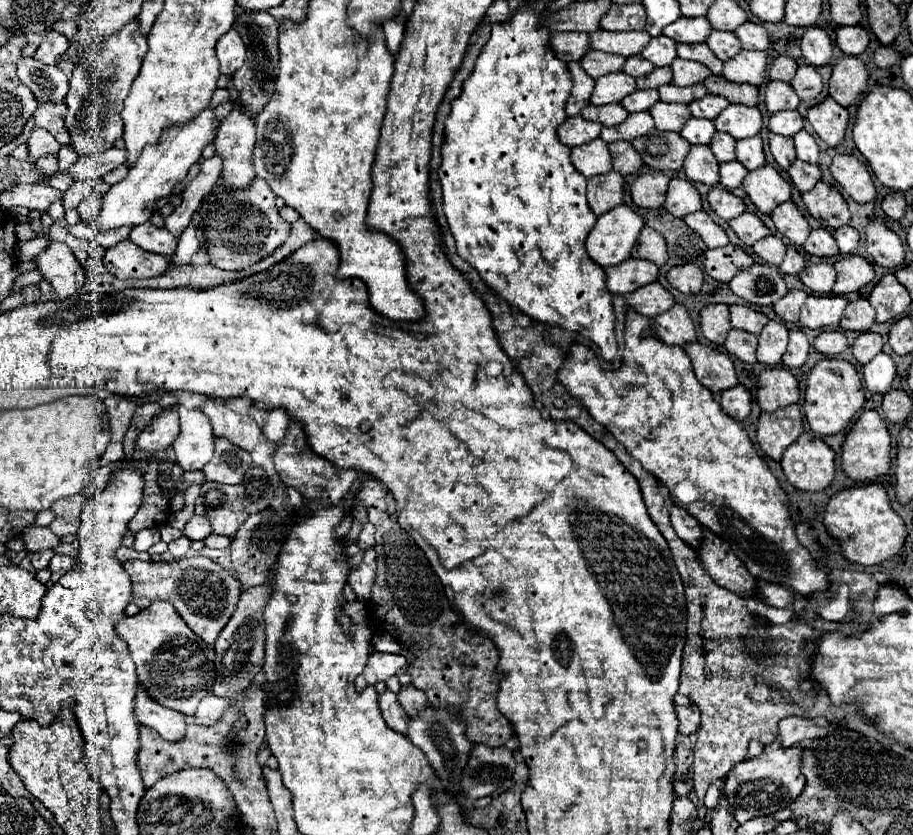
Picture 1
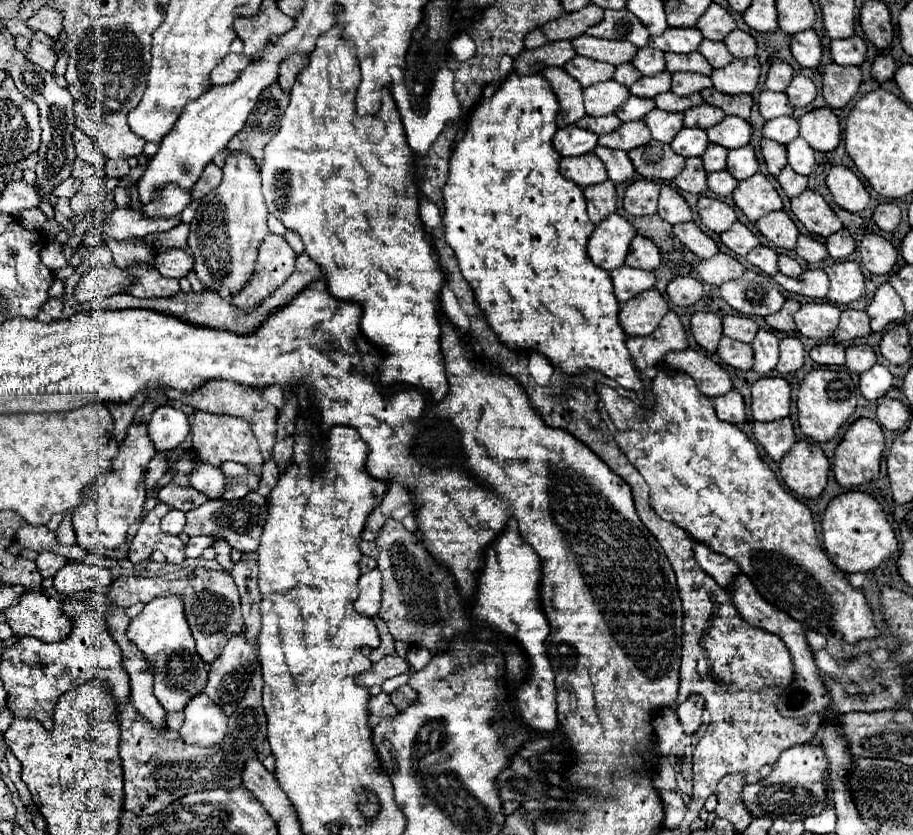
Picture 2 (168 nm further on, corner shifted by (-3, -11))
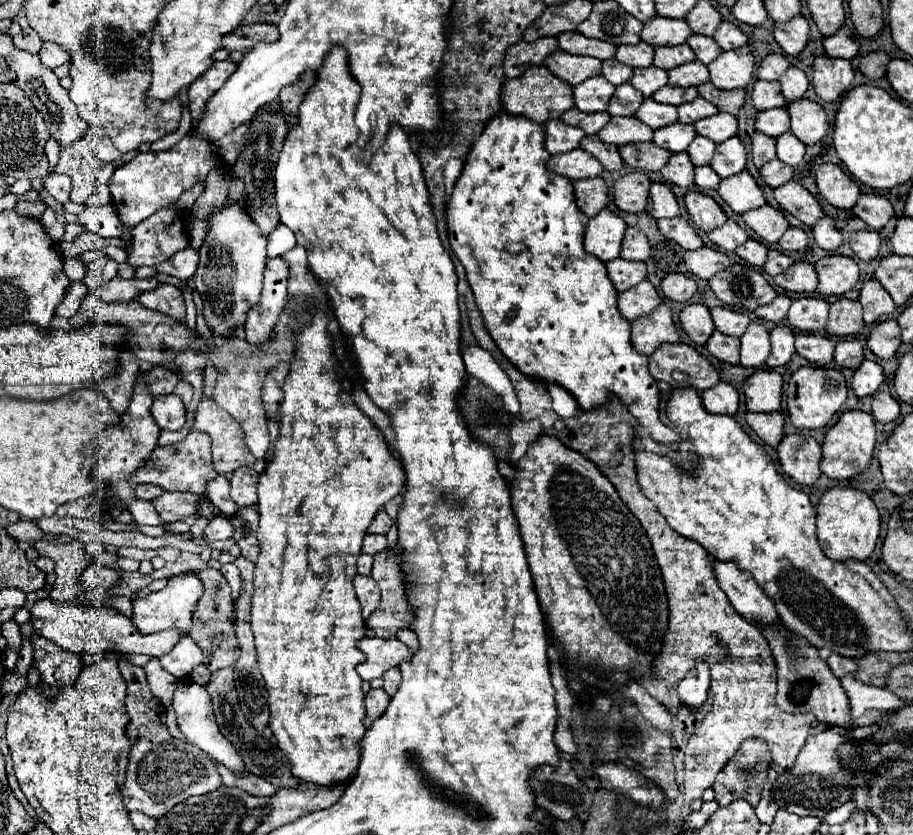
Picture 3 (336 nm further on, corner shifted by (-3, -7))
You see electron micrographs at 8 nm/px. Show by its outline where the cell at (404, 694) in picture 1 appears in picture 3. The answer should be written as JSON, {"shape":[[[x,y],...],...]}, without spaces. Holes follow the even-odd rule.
{"shape":[[[390,668],[384,676],[382,676],[382,680],[384,680],[384,690],[386,690],[386,694],[388,696],[392,696],[394,692],[396,692],[396,688],[398,688],[398,680],[402,680],[402,676],[400,676],[400,672],[398,672],[398,668]]]}

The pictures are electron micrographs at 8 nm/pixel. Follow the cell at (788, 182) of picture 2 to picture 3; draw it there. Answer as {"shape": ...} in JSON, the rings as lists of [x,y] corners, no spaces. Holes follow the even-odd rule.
{"shape":[[[770,160],[770,162],[766,162],[758,172],[760,172],[760,176],[764,178],[764,182],[766,182],[768,186],[776,188],[778,184],[784,184],[784,182],[792,180],[794,168],[782,164],[780,160]]]}

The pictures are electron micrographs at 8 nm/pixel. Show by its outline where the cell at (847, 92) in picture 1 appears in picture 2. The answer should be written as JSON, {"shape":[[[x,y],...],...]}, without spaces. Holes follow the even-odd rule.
{"shape":[[[828,64],[824,68],[822,94],[830,108],[844,108],[858,92],[862,82],[862,72],[858,66]]]}

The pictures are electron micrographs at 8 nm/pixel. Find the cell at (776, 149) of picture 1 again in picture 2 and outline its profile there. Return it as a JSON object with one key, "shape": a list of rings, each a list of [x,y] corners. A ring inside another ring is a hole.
{"shape":[[[762,138],[762,156],[766,160],[766,166],[768,166],[770,174],[774,174],[774,176],[778,176],[782,172],[782,168],[788,166],[786,148],[782,144],[778,144],[778,142]]]}

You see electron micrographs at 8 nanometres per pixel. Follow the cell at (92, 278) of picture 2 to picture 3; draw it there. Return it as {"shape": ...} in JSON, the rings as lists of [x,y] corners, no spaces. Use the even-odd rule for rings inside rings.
{"shape":[[[116,276],[100,288],[100,298],[106,302],[130,302],[130,300],[136,300],[138,294],[150,292],[158,286],[160,286],[160,280],[156,276],[146,278],[146,280],[136,280],[136,278],[124,280]]]}

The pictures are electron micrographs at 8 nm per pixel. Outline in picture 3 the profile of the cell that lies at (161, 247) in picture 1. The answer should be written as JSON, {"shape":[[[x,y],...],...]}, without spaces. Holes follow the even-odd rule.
{"shape":[[[188,246],[186,250],[176,252],[174,256],[164,260],[162,264],[151,267],[150,272],[147,272],[147,266],[136,269],[134,278],[144,279],[155,274],[167,274],[169,276],[176,276],[176,278],[182,278],[182,280],[188,280],[188,278],[194,276],[196,266],[198,266],[198,252]]]}

